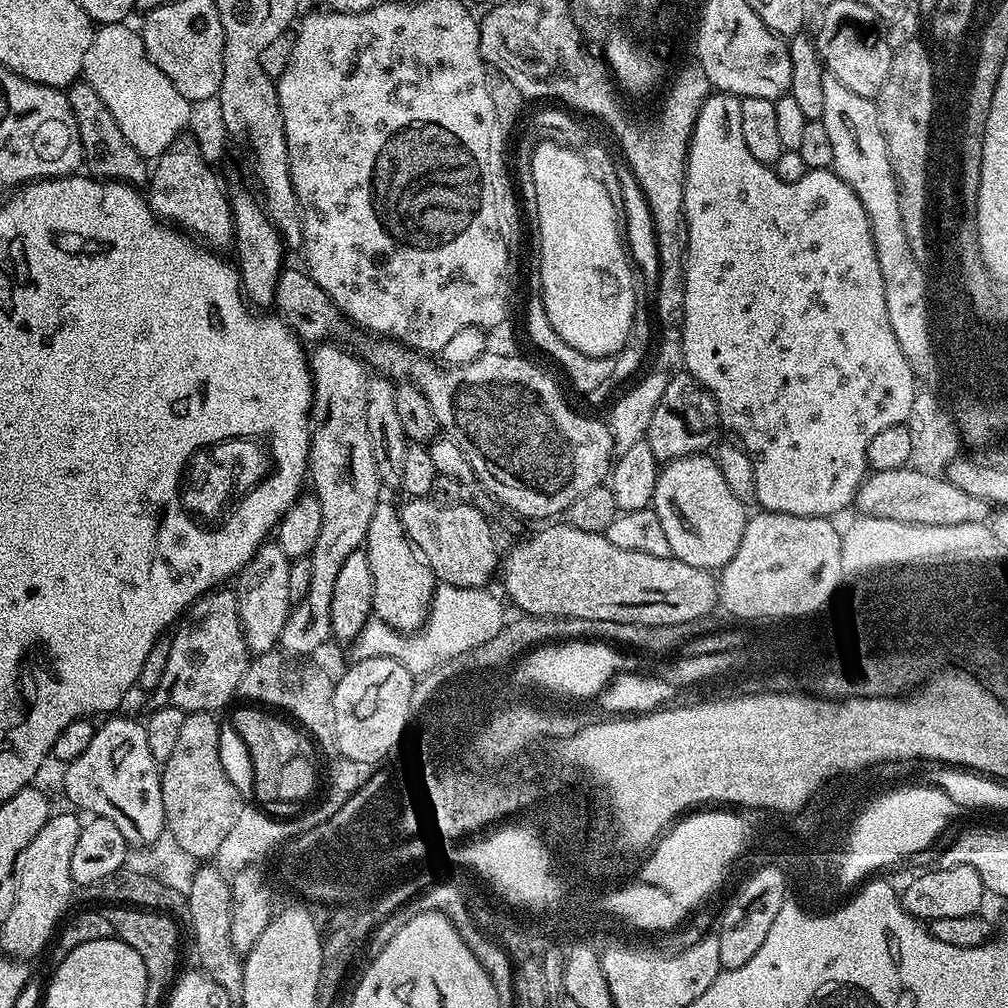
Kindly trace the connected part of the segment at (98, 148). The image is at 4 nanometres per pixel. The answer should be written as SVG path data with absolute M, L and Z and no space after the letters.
M77 80L67 89L68 101L78 123L80 145L83 146L84 161L87 171L97 179L112 179L133 186L145 185L150 178L150 166L145 157L139 156L125 134L118 127L118 122L98 92L85 80Z

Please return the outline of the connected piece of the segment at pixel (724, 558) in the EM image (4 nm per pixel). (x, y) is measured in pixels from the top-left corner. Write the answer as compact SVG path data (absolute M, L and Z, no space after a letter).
M699 454L669 460L660 469L654 486L651 508L662 522L666 542L677 560L686 566L698 566L709 570L725 568L742 542L742 534L748 525L746 505L734 498L734 490L726 486L722 470L708 454Z

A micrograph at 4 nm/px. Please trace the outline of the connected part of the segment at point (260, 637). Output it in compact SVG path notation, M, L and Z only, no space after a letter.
M279 542L261 544L252 561L239 572L239 580L236 605L248 651L252 654L273 651L280 643L280 635L294 603L290 598L290 561Z

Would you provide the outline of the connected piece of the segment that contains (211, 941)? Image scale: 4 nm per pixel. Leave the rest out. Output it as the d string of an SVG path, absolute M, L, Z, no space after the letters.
M210 864L197 867L192 875L192 890L186 896L186 908L194 928L194 946L201 969L226 989L235 990L243 985L243 957L230 938L231 885L227 877Z

